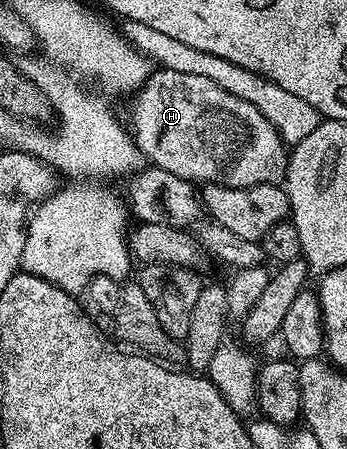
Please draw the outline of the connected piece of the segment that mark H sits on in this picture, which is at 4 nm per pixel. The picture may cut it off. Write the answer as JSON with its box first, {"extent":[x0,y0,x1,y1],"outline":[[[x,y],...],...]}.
{"extent":[132,67,288,188],"outline":[[[159,67],[138,89],[134,100],[132,135],[145,159],[155,168],[168,170],[198,186],[219,184],[233,188],[247,188],[257,184],[277,184],[286,179],[288,146],[280,138],[276,126],[244,98],[228,94],[216,82],[200,78],[197,74],[180,74],[180,70]]]}

